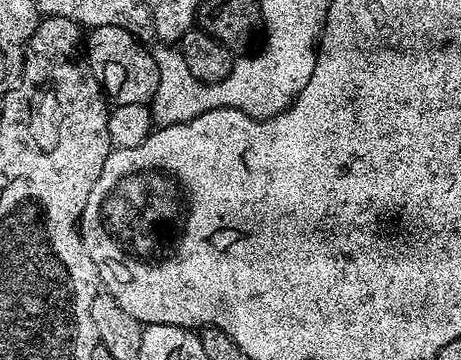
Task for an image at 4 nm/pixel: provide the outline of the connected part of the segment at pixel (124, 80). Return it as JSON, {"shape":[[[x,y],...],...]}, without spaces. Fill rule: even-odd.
{"shape":[[[98,26],[87,33],[86,44],[86,59],[91,64],[105,97],[113,105],[148,104],[154,98],[160,77],[156,57],[144,49],[147,47],[134,34],[122,30],[122,26]]]}

